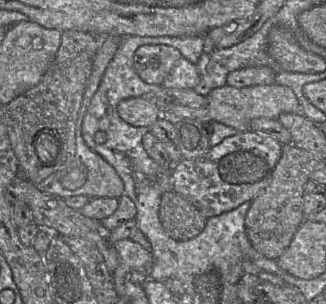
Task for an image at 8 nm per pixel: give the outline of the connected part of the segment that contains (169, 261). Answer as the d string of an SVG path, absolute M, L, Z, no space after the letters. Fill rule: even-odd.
M204 35L123 37L84 117L83 139L90 149L116 170L124 183L124 195L128 196L136 206L137 227L147 237L152 247L153 263L149 268L151 279L164 282L169 278L178 278L181 281L193 280L194 284L194 278L199 274L216 270L223 277L236 263L251 260L264 271L277 275L288 283L289 275L279 266L278 260L266 258L257 252L248 239L245 217L251 201L244 202L221 215L206 217L189 200L173 191L172 167L159 166L147 154L142 140L144 135L150 132L150 128L132 126L118 114L117 106L124 99L140 97L146 93L154 93L156 96L166 94L166 89L161 85L144 82L135 71L134 54L140 46L147 44L172 46L178 49L184 58L197 64L203 53L204 38ZM97 132L107 134L105 143L100 145L95 142Z

